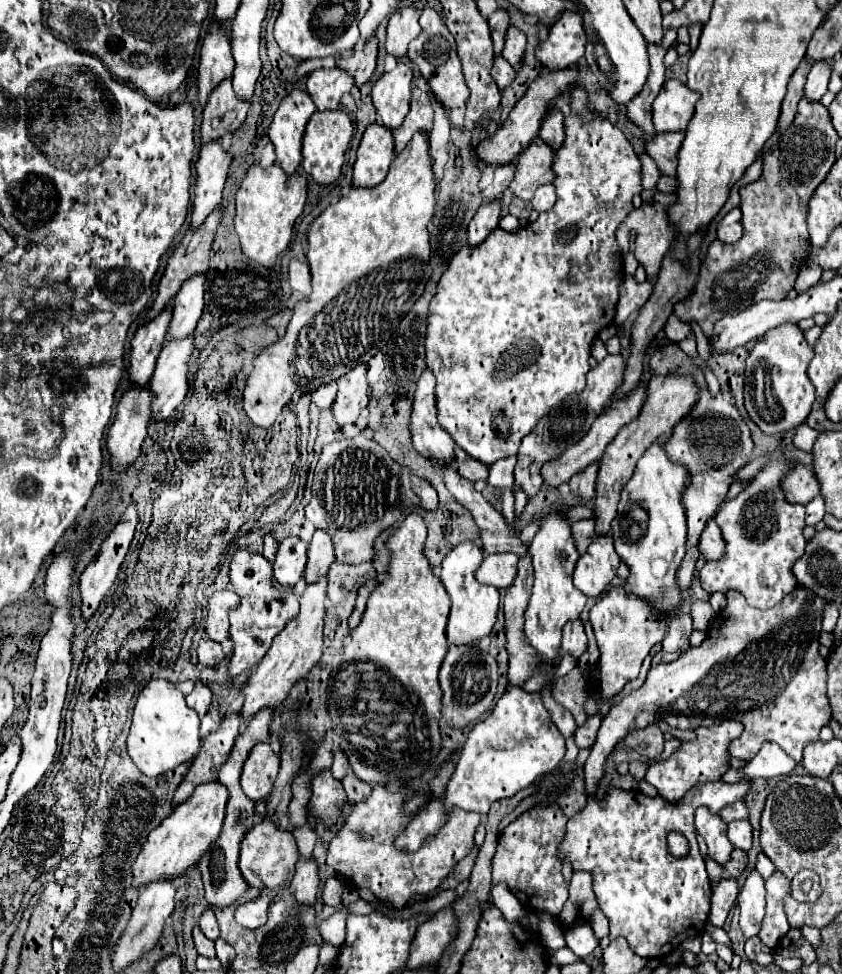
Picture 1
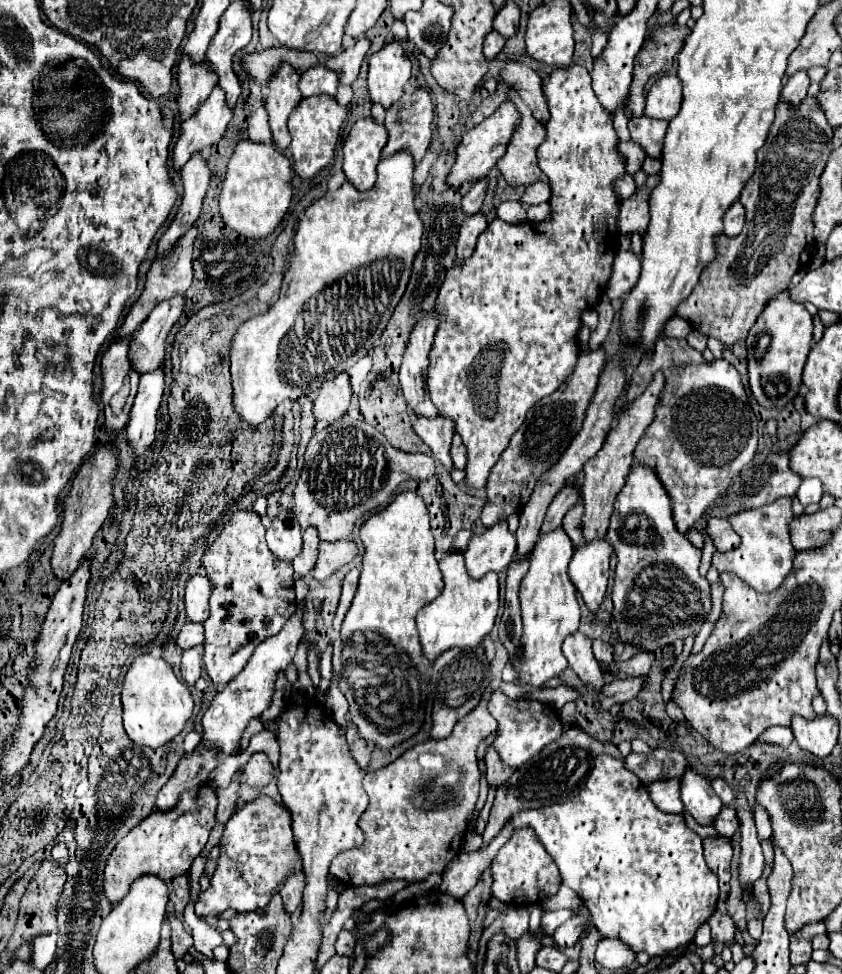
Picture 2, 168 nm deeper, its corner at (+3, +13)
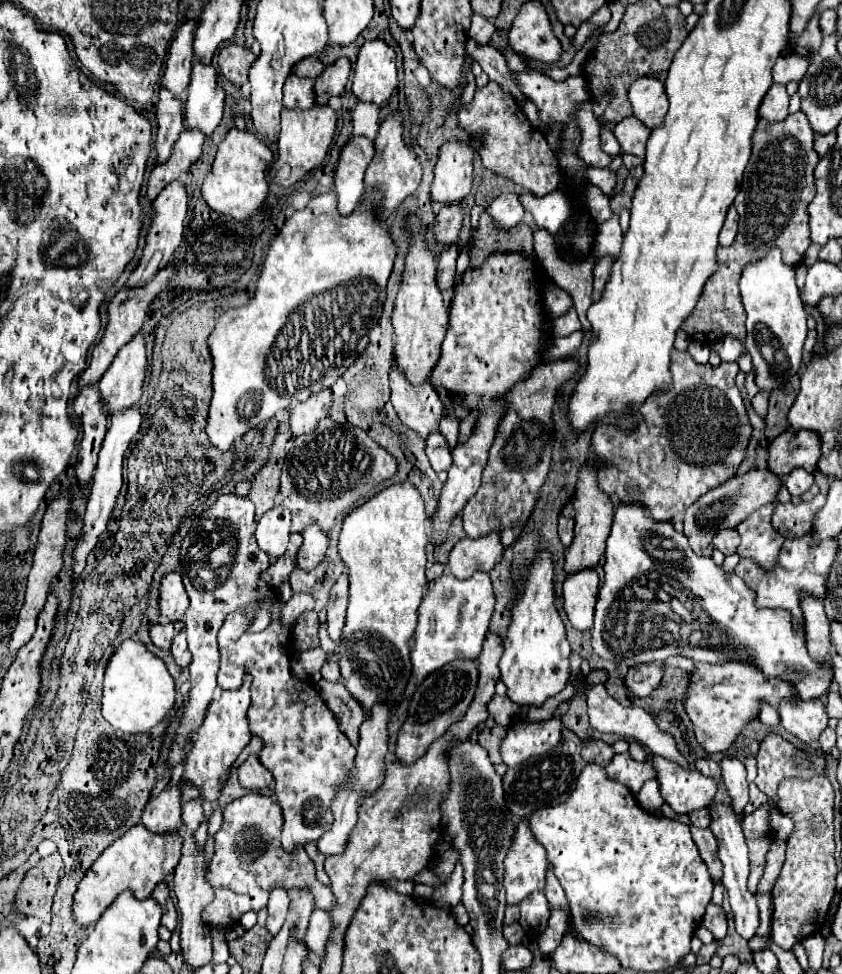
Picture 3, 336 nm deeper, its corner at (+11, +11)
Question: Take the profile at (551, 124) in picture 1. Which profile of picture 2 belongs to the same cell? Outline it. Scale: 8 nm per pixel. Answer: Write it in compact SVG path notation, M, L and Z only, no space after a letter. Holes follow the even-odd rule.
M508 62L502 70L502 76L522 96L522 100L528 104L536 120L546 124L550 120L550 112L548 112L548 100L542 90L542 78L528 66L516 62Z

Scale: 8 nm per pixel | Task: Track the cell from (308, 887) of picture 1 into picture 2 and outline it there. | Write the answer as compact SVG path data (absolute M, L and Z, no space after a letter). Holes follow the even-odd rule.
M304 872L292 874L292 876L284 882L280 894L282 894L284 906L286 906L288 912L294 912L294 910L302 904L302 892L304 892L304 886L306 886L306 876L304 876Z

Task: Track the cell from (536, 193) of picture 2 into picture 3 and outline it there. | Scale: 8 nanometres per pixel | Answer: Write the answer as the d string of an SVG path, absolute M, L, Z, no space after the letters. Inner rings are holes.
M516 192L496 196L492 200L492 204L486 208L486 212L492 216L494 226L498 230L510 230L510 228L518 226L524 218L524 208L522 208Z

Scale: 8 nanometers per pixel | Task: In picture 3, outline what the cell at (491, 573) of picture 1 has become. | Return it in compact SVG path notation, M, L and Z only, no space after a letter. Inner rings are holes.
M486 534L480 538L462 538L450 552L448 568L450 572L464 580L474 572L490 572L494 564L502 558L502 544L498 534Z

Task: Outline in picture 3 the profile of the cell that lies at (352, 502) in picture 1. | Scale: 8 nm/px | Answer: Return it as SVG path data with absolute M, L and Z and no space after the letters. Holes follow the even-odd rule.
M324 418L318 422L314 432L292 438L292 446L286 454L280 476L280 492L284 494L284 506L288 506L292 512L292 532L300 532L304 528L300 532L304 542L296 554L298 566L304 570L318 566L328 548L328 538L320 528L324 526L324 530L328 530L338 516L362 504L376 484L394 474L396 460L364 430L348 422L338 424L330 418ZM308 522L316 522L320 528Z

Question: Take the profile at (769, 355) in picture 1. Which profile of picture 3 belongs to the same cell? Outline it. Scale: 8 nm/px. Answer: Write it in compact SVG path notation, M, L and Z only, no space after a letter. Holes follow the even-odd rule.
M772 248L760 260L748 262L740 278L742 302L748 312L746 350L754 360L756 384L762 390L782 388L800 370L802 346L806 340L806 310L796 286L794 268L782 262L780 250Z

